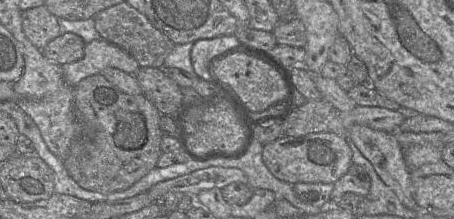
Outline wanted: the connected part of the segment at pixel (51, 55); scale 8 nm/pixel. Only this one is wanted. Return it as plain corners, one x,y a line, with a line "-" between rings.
70,32
60,34
41,51
47,59
62,66
82,59
85,45
79,35

